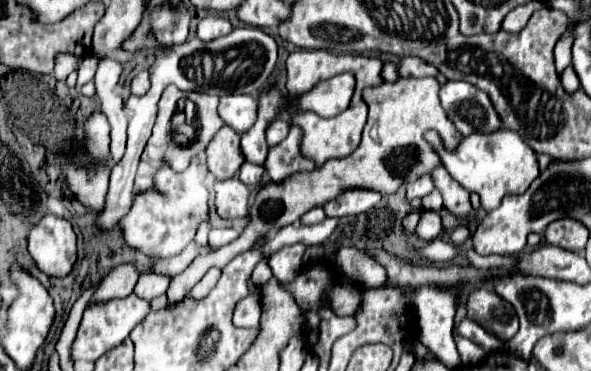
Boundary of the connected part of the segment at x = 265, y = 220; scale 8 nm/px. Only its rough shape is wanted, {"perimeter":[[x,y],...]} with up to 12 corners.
{"perimeter":[[436,78],[364,88],[360,146],[260,188],[220,268],[344,188],[392,194],[460,134]]}

